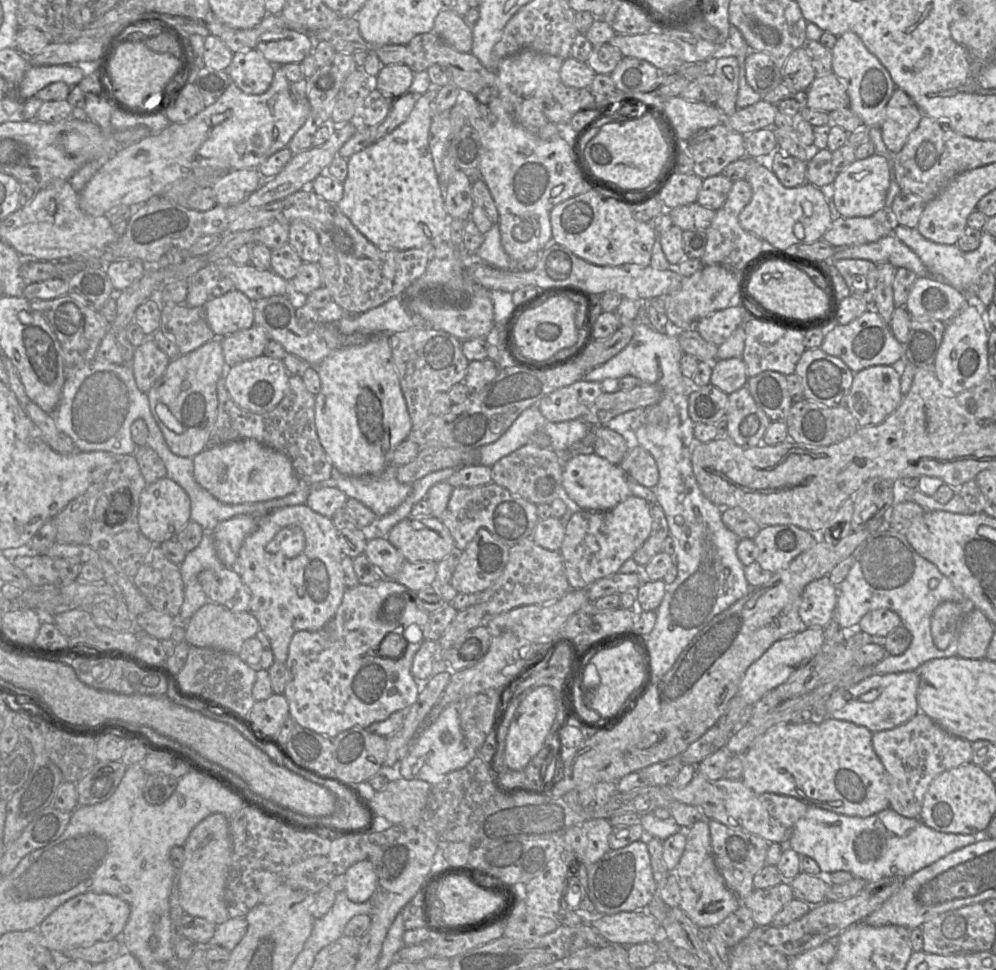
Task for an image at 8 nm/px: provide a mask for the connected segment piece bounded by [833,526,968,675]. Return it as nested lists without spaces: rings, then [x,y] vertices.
[[[886,526],[871,533],[855,549],[852,556],[854,562],[849,573],[837,586],[837,603],[833,618],[843,629],[855,629],[866,613],[876,609],[890,609],[899,615],[902,626],[911,634],[909,647],[902,654],[886,655],[879,663],[873,665],[873,675],[915,671],[929,660],[957,656],[957,638],[954,638],[945,650],[940,650],[935,646],[931,635],[931,616],[934,609],[942,602],[965,603],[968,600],[933,563],[913,549],[903,533]]]

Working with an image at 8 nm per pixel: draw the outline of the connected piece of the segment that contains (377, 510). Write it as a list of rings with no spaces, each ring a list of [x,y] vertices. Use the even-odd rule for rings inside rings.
[[[388,465],[379,475],[361,477],[342,475],[333,467],[332,481],[348,498],[362,502],[377,517],[382,517],[395,510],[412,491],[412,484],[396,479],[398,467]]]

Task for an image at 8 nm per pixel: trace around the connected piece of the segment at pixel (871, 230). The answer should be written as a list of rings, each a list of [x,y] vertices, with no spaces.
[[[884,208],[870,217],[840,217],[833,220],[823,240],[836,248],[848,248],[893,234],[897,225],[893,211]]]

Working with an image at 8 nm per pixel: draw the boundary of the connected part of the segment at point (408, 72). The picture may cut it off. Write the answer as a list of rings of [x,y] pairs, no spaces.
[[[404,64],[382,65],[376,78],[376,89],[395,99],[409,92],[414,72]]]

